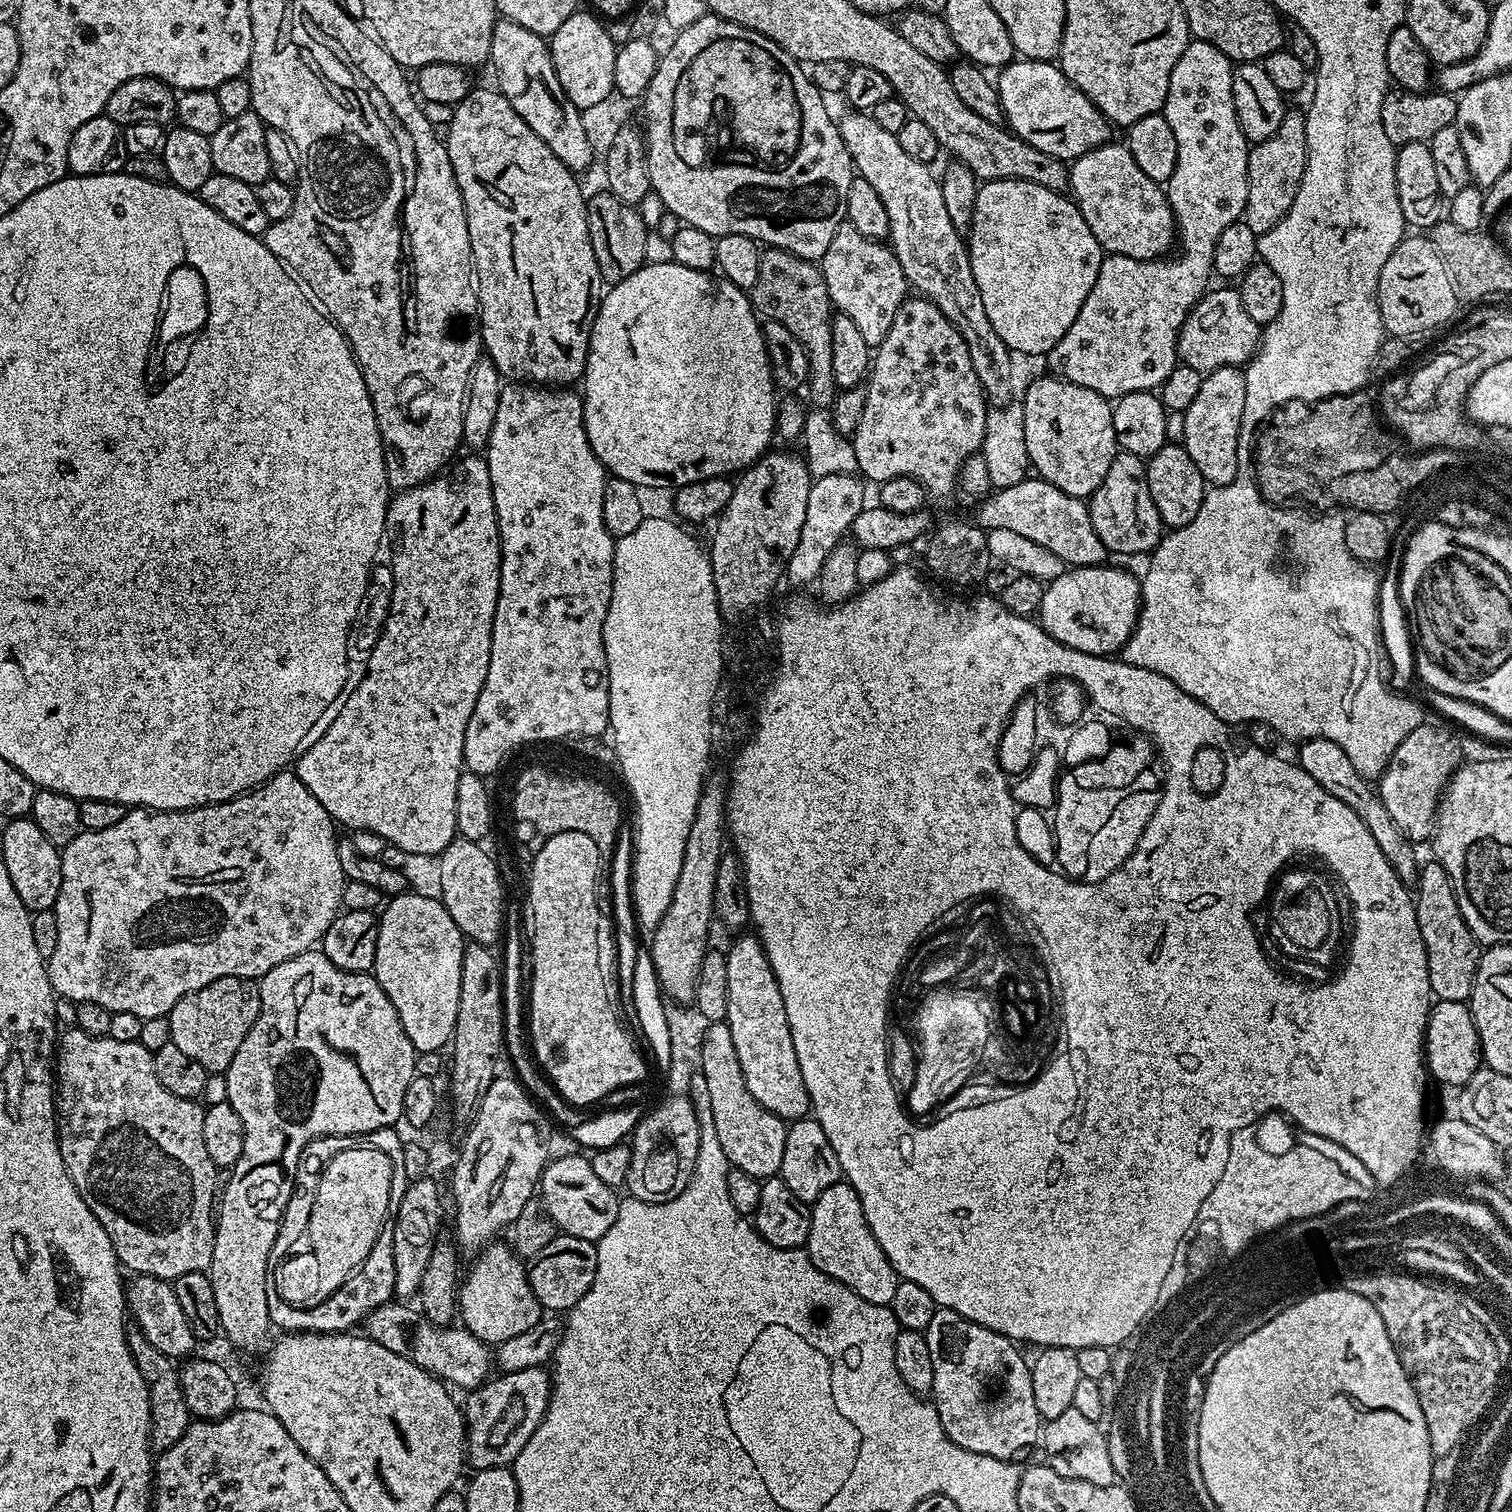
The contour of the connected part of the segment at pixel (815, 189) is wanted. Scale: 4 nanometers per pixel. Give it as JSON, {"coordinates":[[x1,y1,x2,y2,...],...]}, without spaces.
{"coordinates":[[705,14,698,18,698,22,694,22,694,26,679,29,675,36,676,41,665,52,663,49,654,78,650,78,650,86,642,97,642,128,646,133,648,173,652,191,661,198,665,209,680,219,681,225,697,228,714,238,726,234,746,234,761,245,781,248,803,260,819,262,826,254,826,246,830,246,830,238,834,238,838,226,845,223,846,193,850,191,850,182,854,175,851,156,840,137,837,121,824,105,825,97,820,89,813,84,811,75,805,69,804,72,800,69,803,67,798,61,789,52,782,50,782,46,746,26,724,20,721,16]]}

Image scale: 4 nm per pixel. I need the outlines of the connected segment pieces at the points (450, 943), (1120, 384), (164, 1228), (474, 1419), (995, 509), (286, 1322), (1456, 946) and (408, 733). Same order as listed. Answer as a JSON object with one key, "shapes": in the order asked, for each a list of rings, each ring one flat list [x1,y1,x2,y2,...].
{"shapes":[[[411,890,391,897,383,905,378,919,374,967,376,980,382,990,386,990,390,1002,394,1002,394,1010,398,1010,398,1018,406,1030,406,1038,410,1038,417,1053,440,1052,443,1044,445,1047,451,1041,458,1018,458,998,462,994,462,954,466,938,458,930,454,918,450,918,450,910,446,910,443,900,423,897]],[[1193,39,1186,46,1186,50,1182,50,1182,58,1178,58,1178,62,1170,74,1170,86,1162,109,1162,115,1166,118,1166,122,1170,122,1170,130,1174,130,1174,142,1178,142,1178,162,1174,166,1174,174,1168,179,1166,191,1169,206,1173,210,1180,253,1177,256,1168,254,1163,258,1152,260,1135,260,1130,257,1105,255,1102,266,1098,270,1098,278,1094,278,1094,286,1090,286,1090,294,1086,294,1086,302,1082,302,1082,310,1078,310,1078,318,1074,318,1070,330,1066,330,1066,334,1062,334,1060,341,1046,354,1046,361,1048,360,1049,366,1052,367,1049,368,1051,375,1059,376,1061,380,1074,382,1078,386,1086,386,1086,390,1094,390,1099,396,1105,398,1119,398,1135,392,1151,392,1159,389,1162,382,1166,382,1170,370,1174,370,1178,363,1176,343,1178,342,1178,334,1182,330,1182,322,1186,322,1192,307,1205,292,1209,291,1210,283,1208,284,1208,279,1213,279,1214,276,1212,259,1214,258,1218,238,1222,238,1222,230,1226,230,1226,226,1237,223,1243,217,1246,194,1248,193,1248,150,1250,142,1268,140,1274,134,1274,130,1278,130,1278,126,1282,126,1282,118,1286,111,1284,100,1286,100,1285,93,1280,92,1278,86,1274,86,1274,82,1270,82,1266,70,1259,63,1240,62,1234,67,1233,61,1229,60,1226,54,1222,54,1222,50,1210,46,1210,42,1202,42,1198,39]],[[75,1026,59,1033,58,1043,54,1048,54,1099,62,1162,70,1174,78,1194,82,1194,82,1202,86,1202,86,1206,90,1206,94,1218,98,1218,98,1222,102,1222,102,1230,106,1230,106,1234,114,1246,117,1261,127,1271,129,1268,129,1273,157,1276,160,1280,169,1282,176,1280,182,1274,208,1272,214,1258,214,1238,216,1237,214,1201,218,1196,218,1184,216,1188,218,1170,214,1166,214,1162,210,1162,210,1153,206,1151,206,1142,202,1138,202,1118,205,1105,196,1100,178,1098,178,1094,170,1094,170,1090,166,1090,166,1086,162,1086,162,1082,158,1082,158,1074,154,1074,152,1053,148,1052,146,1046,142,1046,139,1040,118,1042,109,1036,91,1036]],[[547,1367,518,1370,493,1375,478,1388,471,1389,468,1404,463,1405,466,1425,466,1460,473,1469,507,1468,522,1454,522,1446,530,1442,530,1434,538,1430,542,1418,548,1412,548,1400,552,1397,552,1381]],[[1025,478,1014,486,995,489,975,505,975,523,985,530,1001,528,1022,534,1030,542,1036,542,1050,550,1067,566,1085,568,1102,564,1109,559,1102,538,1094,534,1094,522,1090,522,1087,503,1079,496,1071,496,1058,486,1039,478]],[[385,1226,378,1234,380,1252,370,1250,369,1256,362,1261,359,1268,345,1281,340,1288,320,1305,310,1309,291,1309,292,1316,284,1316,285,1309,282,1307,275,1292,269,1290,266,1294,266,1302,271,1319,285,1333,294,1332,352,1332,353,1329,363,1321,364,1317,370,1315,375,1308,389,1303,396,1296,394,1286,394,1234,391,1227]],[[1429,862,1419,869,1419,875,1414,881,1414,903,1418,930,1426,946,1428,977,1433,997,1446,1002,1471,1001,1482,948,1470,926,1466,926,1462,918,1458,896,1450,882,1450,874,1446,874,1442,865]],[[480,454,468,455,472,456,466,457,465,460,457,459,451,467,433,476,431,480,424,481,416,488,397,491,389,499,387,527,391,531,393,528,394,531,400,532,400,537,396,540,396,553,392,556,392,601,388,604,388,617,384,620,384,629,381,630,380,637,368,656,368,669,365,670,360,685,343,697,339,705,340,713,327,721,328,729,320,737,317,735,299,753,294,764,296,776,310,790,310,794,314,794,318,802,322,802,322,806,332,815,337,825,345,824,348,830,370,830,382,837,385,844,398,846,408,854,439,857,440,853,446,850,446,846,450,846,453,840,457,839,456,795,458,778,464,768,466,726,470,722,470,714,474,714,474,702,478,702,478,694,482,694,486,670,490,670,492,623,500,593,500,531,494,510,494,494,487,459]]]}

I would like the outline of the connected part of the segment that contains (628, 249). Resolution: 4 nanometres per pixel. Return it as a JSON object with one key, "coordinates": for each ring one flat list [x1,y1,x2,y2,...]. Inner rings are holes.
{"coordinates":[[601,190,594,195,591,193,585,204,587,228,590,230,591,246,594,247,601,281,608,286,622,282,643,267,646,240,650,230,633,205,622,203,607,190]]}

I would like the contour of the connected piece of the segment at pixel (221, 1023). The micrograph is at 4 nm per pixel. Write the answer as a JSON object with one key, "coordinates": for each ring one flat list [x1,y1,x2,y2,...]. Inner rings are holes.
{"coordinates":[[237,976,218,978,210,986,186,994,168,1012,171,1044,194,1058,194,1062,202,1062,209,1074,227,1073,238,1046,242,1046,242,1038,250,1034,250,1026,254,1026,259,1013,260,990,253,981]]}

